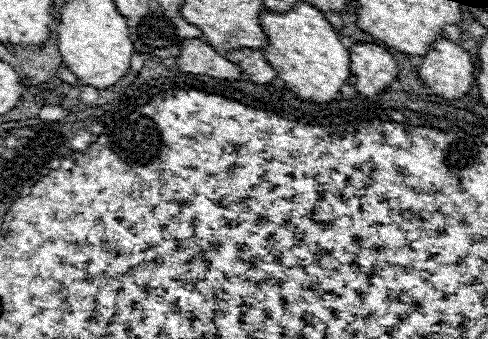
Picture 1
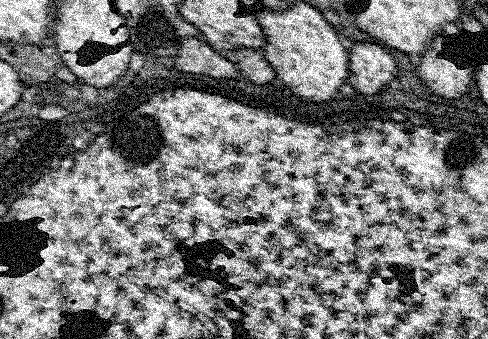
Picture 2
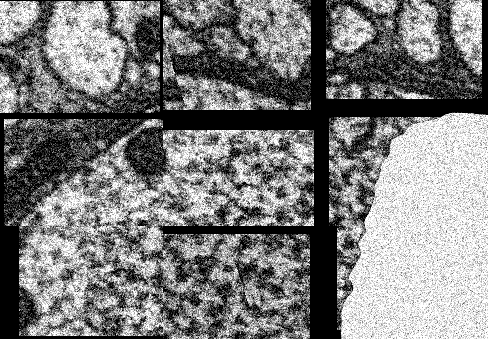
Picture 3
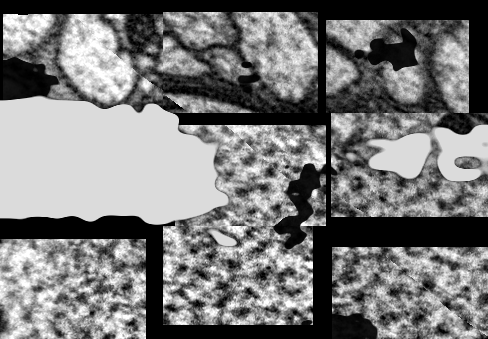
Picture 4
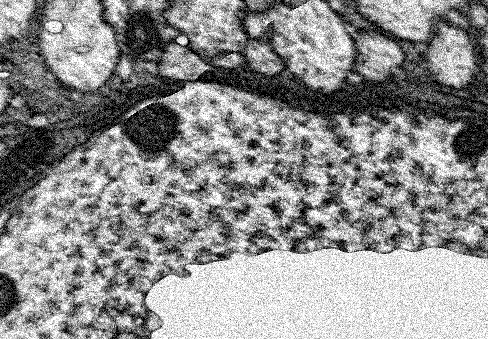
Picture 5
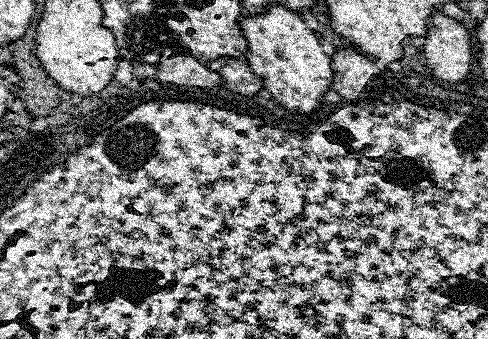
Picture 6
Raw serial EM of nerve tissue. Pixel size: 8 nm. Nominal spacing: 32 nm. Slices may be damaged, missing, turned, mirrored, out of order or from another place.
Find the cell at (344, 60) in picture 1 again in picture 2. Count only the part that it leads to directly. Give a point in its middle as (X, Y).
(307, 53)

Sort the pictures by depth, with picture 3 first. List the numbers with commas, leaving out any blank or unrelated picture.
3, 4, 6, 5, 2, 1

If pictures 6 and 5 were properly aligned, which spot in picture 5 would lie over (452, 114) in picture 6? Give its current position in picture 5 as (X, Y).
(453, 119)

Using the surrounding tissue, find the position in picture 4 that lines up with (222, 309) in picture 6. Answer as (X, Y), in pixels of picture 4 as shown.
(210, 317)

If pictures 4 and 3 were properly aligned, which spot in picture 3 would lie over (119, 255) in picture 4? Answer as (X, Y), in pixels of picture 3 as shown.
(149, 245)

